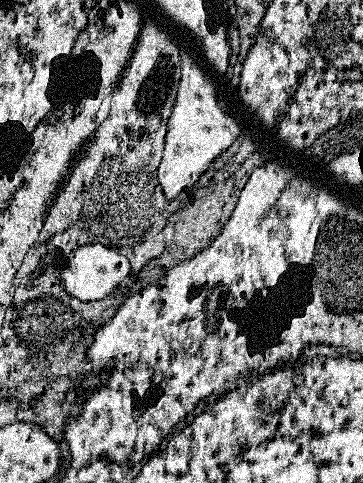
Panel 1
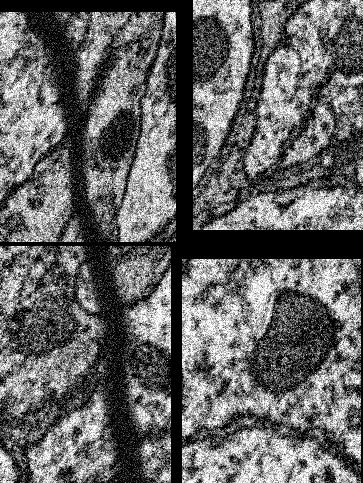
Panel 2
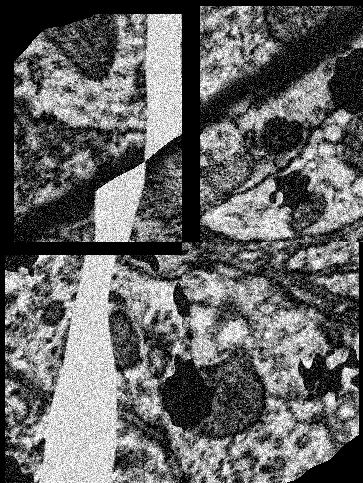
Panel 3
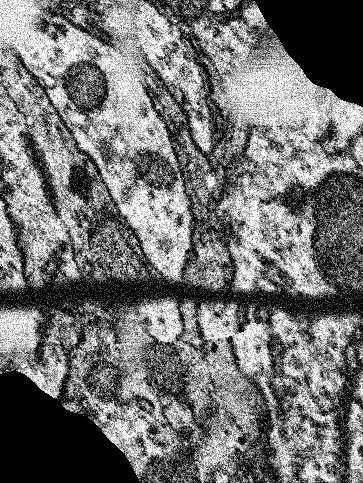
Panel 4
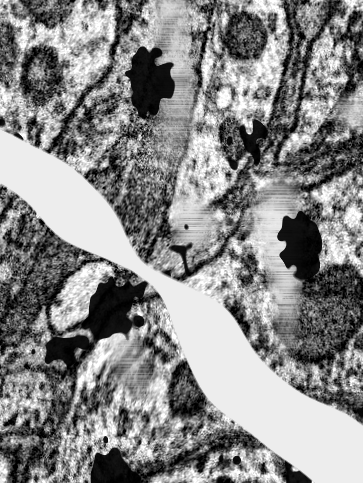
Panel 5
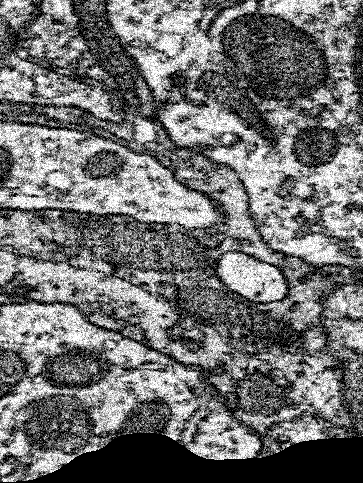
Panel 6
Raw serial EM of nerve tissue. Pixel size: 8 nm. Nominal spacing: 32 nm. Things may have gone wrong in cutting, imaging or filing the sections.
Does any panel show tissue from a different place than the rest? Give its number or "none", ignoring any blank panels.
none

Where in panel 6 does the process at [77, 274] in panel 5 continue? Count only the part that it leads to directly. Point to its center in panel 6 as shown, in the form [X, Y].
[258, 280]

